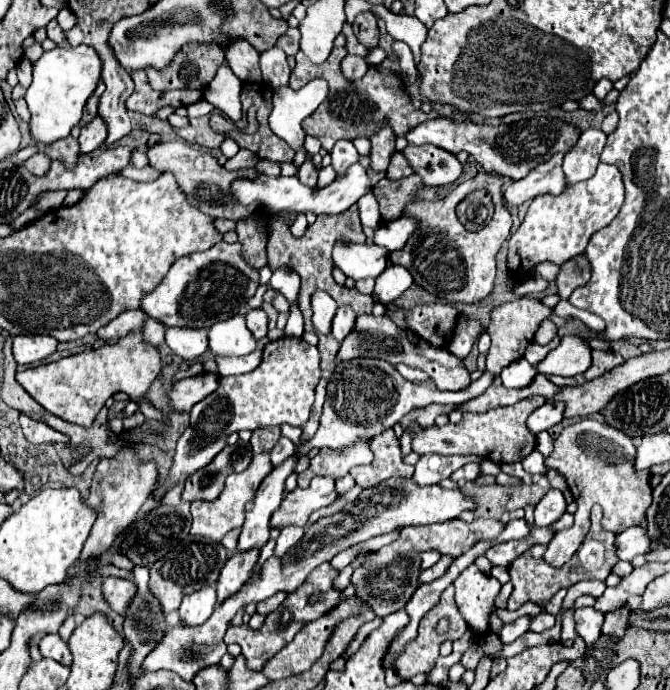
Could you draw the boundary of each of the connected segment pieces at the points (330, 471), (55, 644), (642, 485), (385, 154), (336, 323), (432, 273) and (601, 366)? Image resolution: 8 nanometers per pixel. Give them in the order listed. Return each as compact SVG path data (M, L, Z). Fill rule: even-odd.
M369 438L357 440L353 446L345 450L321 448L315 458L311 458L311 466L297 476L297 484L305 488L315 476L331 476L341 478L357 464L369 464L373 460L373 452L369 450Z
M47 634L39 644L39 652L43 658L51 658L63 666L71 666L71 652L57 634Z
M585 418L577 424L569 424L561 432L561 436L555 440L555 450L545 460L545 464L549 468L559 470L565 476L567 486L577 503L577 512L575 512L575 524L569 530L557 532L547 546L543 558L551 566L561 568L577 552L589 530L589 510L593 504L599 504L603 508L601 526L613 534L619 534L631 526L643 526L645 510L651 504L651 486L649 486L651 472L649 470L637 472L633 468L633 458L635 458L633 440L627 438L625 434L619 434L619 430L611 430L611 426L603 426L603 422Z
M383 126L375 136L371 136L371 162L373 170L387 170L391 154L395 152L395 134L389 126Z
M339 306L335 316L333 316L333 322L331 322L331 334L335 340L343 340L349 332L351 332L351 326L355 326L355 312L347 306Z
M479 172L475 178L461 182L455 190L451 190L441 200L407 202L407 206L405 206L407 210L403 210L401 216L415 218L419 226L401 250L389 254L391 264L399 264L399 266L407 268L421 288L425 288L429 294L433 294L441 300L447 300L451 304L453 302L471 304L471 302L483 300L493 290L495 256L511 230L511 214L503 202L501 186L503 186L501 176L493 176L489 172ZM475 188L489 190L489 194L493 196L495 214L493 214L493 220L481 232L467 232L455 216L455 206Z
M593 350L591 352L591 356L593 356L593 364L591 364L591 368L585 372L585 374L581 374L581 376L575 376L575 378L559 378L559 380L555 380L555 382L559 382L559 384L555 384L555 386L579 386L579 384L585 384L585 382L589 382L589 380L593 380L593 378L599 378L599 376L603 376L605 372L609 372L611 368L615 368L615 366L619 366L619 364L623 364L625 360L623 360L623 356L621 354L617 354L617 352L605 352L605 350Z

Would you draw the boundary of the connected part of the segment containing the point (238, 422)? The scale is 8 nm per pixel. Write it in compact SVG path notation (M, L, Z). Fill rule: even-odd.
M285 336L285 338L269 342L263 348L261 364L253 372L247 372L247 374L241 374L235 378L221 378L219 388L213 394L209 394L207 398L203 398L203 402L193 406L191 426L185 430L185 434L177 442L177 450L173 456L173 466L171 466L171 474L169 474L167 484L175 486L179 480L183 480L183 478L191 476L195 470L207 466L225 448L225 444L227 444L225 440L233 432L257 430L257 428L269 428L269 426L281 426L281 424L303 426L309 418L313 392L315 392L319 378L321 378L319 350L315 346L309 346L305 340L293 338L293 336Z

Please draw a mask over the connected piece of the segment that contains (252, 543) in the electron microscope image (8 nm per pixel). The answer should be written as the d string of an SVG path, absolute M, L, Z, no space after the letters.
M295 456L287 458L281 466L277 466L259 486L255 498L245 506L245 524L239 536L237 552L261 548L269 540L269 518L279 508L283 500L285 478L293 472Z

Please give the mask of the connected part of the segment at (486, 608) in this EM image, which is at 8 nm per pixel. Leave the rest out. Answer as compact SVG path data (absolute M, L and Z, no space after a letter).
M471 564L455 582L455 602L465 622L475 632L485 632L489 628L489 612L495 606L495 596L501 590L501 584L485 576L475 564Z

